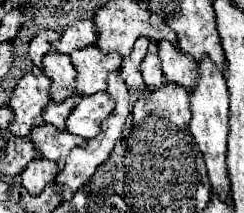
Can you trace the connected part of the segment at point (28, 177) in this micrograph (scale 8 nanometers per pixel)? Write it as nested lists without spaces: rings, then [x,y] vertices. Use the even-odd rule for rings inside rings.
[[[44,157],[36,159],[36,161],[30,161],[28,167],[24,169],[24,173],[20,175],[20,181],[22,181],[22,187],[26,187],[26,191],[36,197],[48,183],[52,183],[58,175],[58,165],[54,161],[48,161]]]

